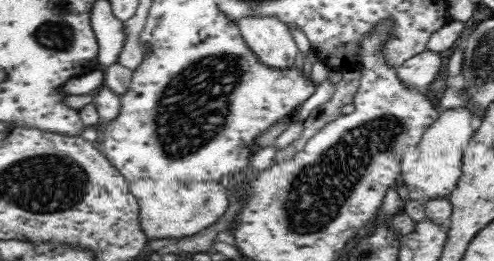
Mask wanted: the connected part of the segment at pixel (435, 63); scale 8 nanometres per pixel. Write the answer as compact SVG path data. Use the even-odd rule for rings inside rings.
M424 50L398 66L396 76L403 85L413 91L426 91L440 71L442 59L439 54Z

